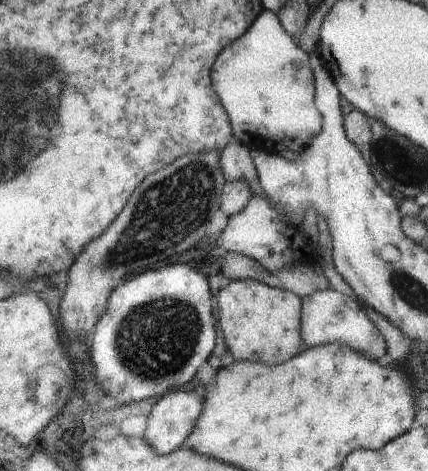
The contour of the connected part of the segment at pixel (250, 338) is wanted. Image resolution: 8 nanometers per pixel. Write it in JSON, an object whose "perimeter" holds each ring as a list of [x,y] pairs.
{"perimeter":[[[237,279],[229,280],[221,286],[217,297],[217,322],[221,325],[221,332],[223,332],[223,340],[227,349],[230,351],[235,362],[241,360],[249,360],[250,362],[259,362],[264,363],[265,365],[279,365],[285,363],[288,359],[291,359],[294,355],[297,355],[301,349],[303,349],[303,344],[301,342],[301,299],[298,296],[295,296],[293,293],[290,293],[286,290],[280,290],[279,288],[273,288],[259,281],[254,281],[253,279]]]}

